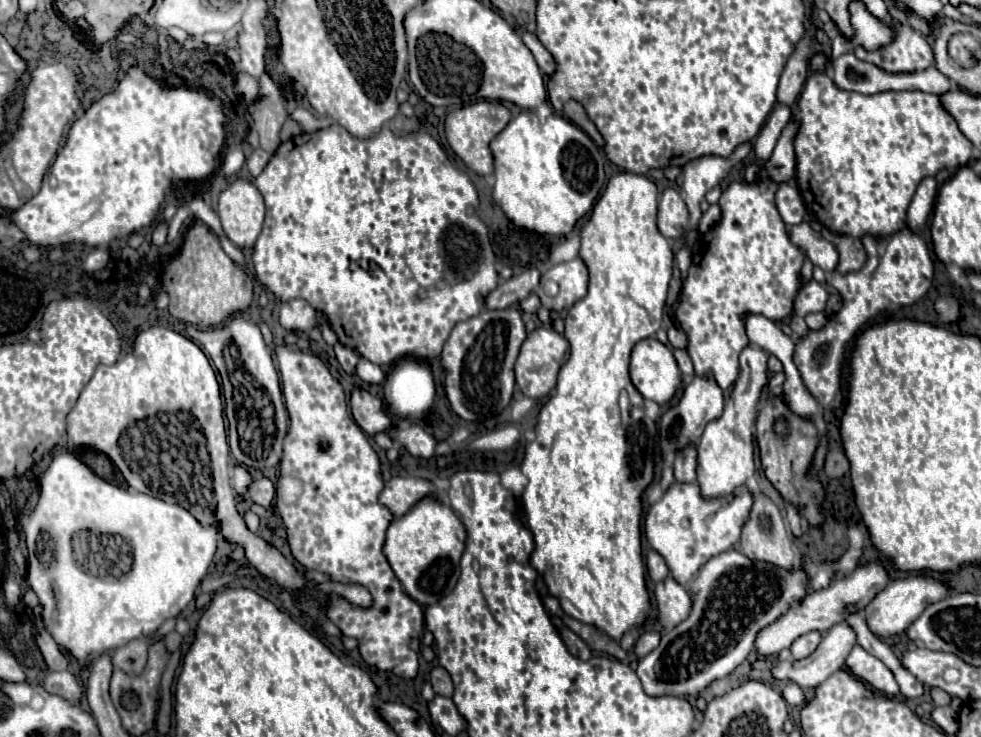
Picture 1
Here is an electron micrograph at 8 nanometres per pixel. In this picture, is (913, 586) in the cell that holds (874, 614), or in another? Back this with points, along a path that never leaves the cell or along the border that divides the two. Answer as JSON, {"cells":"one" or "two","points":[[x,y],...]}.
{"cells":"one","points":[[882,605],[891,594]]}

